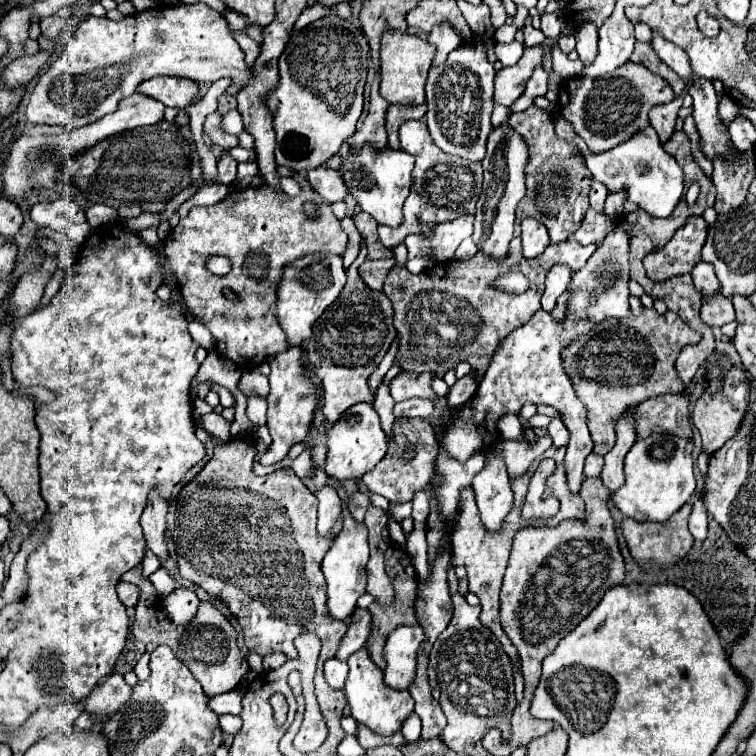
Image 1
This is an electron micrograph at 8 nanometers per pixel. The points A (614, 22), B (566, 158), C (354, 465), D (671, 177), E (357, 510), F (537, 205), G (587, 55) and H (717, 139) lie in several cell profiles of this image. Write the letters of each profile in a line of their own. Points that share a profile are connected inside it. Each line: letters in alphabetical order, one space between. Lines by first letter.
A
B F
C
D
E
G
H

